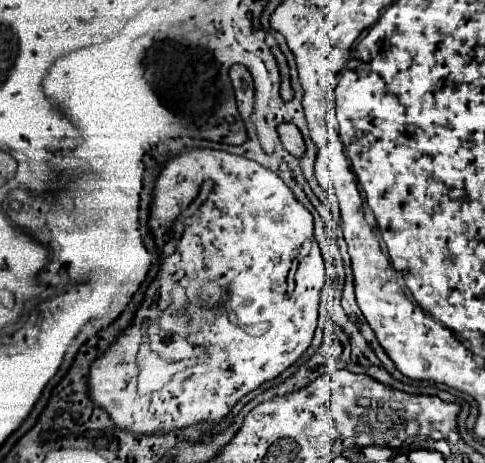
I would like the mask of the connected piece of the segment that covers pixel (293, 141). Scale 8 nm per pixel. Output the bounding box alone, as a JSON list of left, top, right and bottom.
[278,124,306,158]

